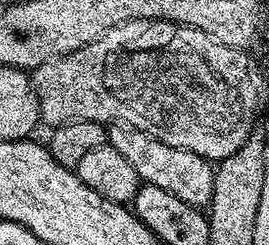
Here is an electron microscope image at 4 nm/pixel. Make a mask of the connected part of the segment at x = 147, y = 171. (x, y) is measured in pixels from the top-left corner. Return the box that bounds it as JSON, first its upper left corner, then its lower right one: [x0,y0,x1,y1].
[108,122,215,206]

